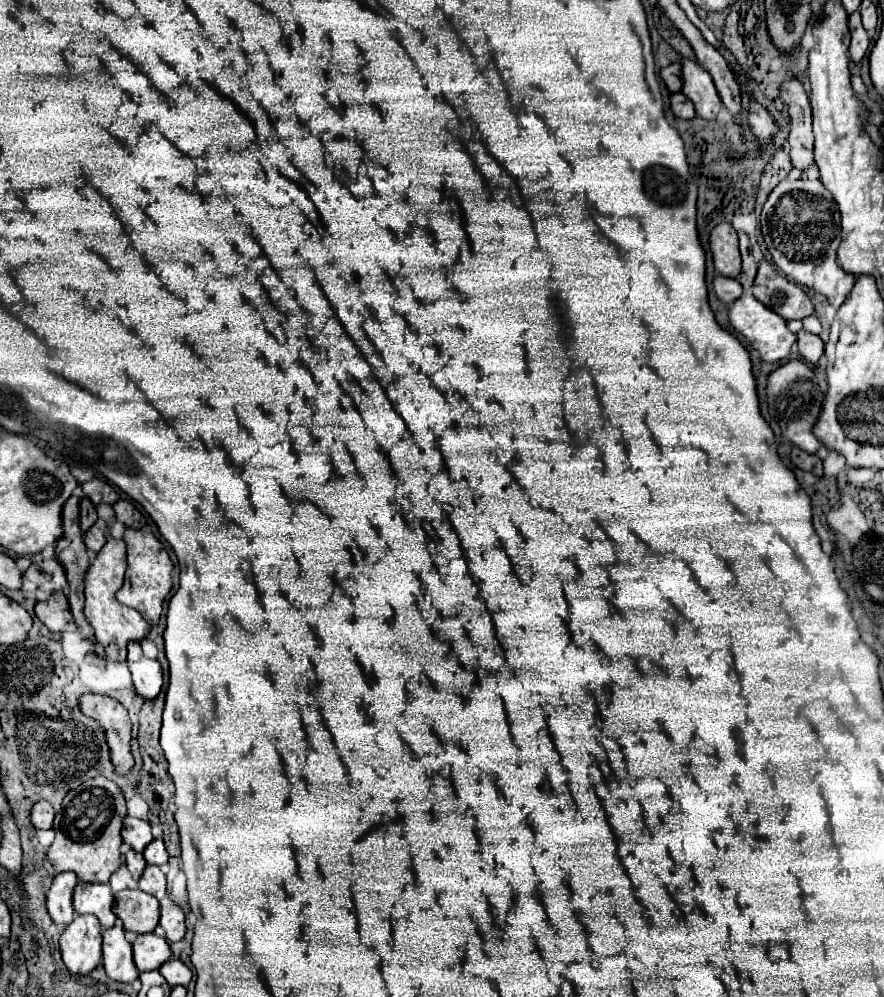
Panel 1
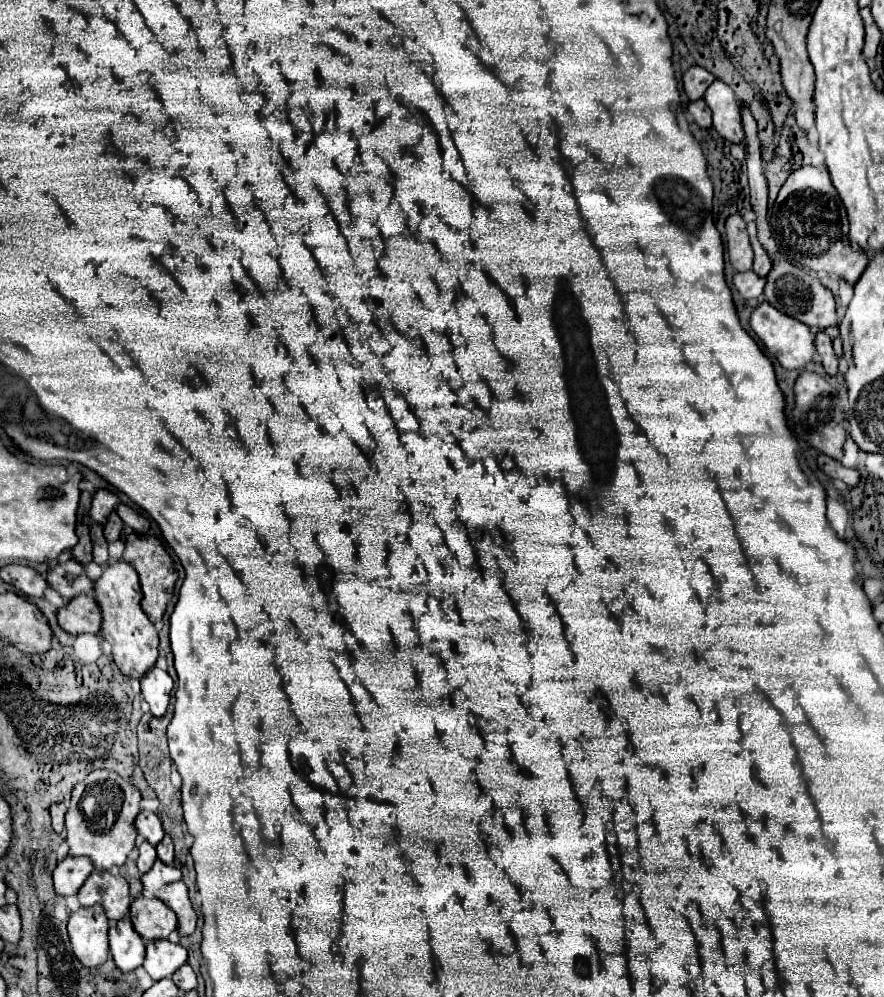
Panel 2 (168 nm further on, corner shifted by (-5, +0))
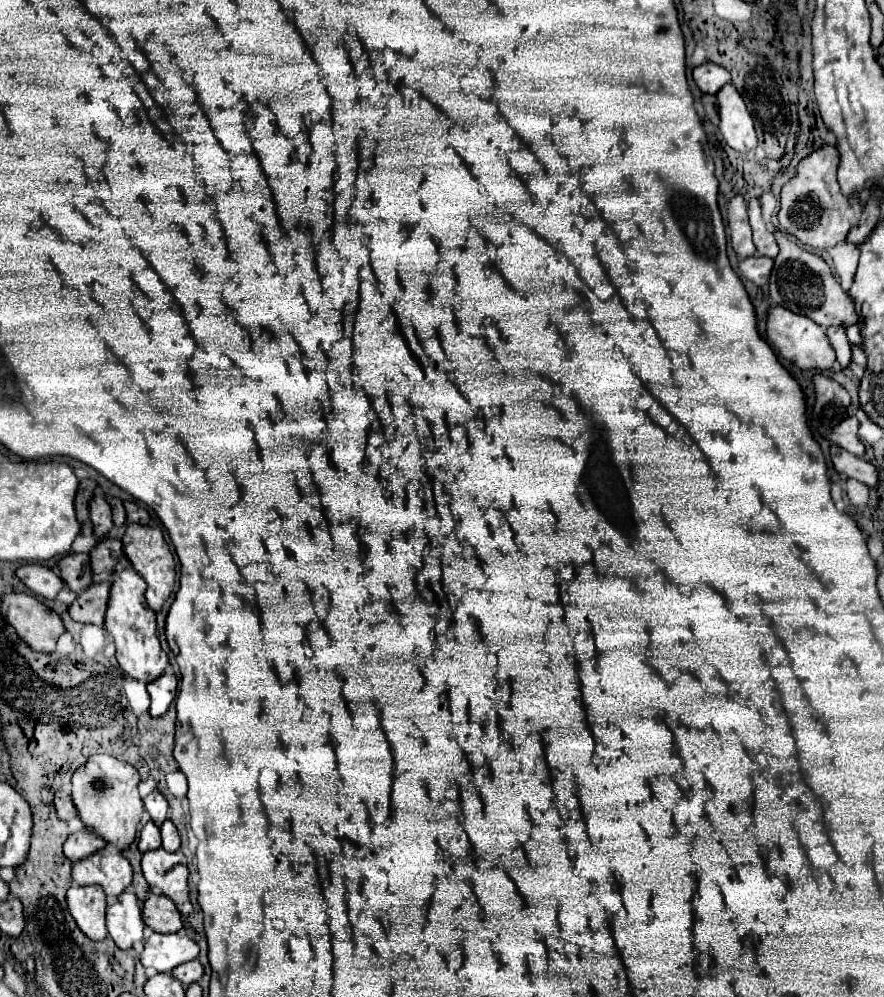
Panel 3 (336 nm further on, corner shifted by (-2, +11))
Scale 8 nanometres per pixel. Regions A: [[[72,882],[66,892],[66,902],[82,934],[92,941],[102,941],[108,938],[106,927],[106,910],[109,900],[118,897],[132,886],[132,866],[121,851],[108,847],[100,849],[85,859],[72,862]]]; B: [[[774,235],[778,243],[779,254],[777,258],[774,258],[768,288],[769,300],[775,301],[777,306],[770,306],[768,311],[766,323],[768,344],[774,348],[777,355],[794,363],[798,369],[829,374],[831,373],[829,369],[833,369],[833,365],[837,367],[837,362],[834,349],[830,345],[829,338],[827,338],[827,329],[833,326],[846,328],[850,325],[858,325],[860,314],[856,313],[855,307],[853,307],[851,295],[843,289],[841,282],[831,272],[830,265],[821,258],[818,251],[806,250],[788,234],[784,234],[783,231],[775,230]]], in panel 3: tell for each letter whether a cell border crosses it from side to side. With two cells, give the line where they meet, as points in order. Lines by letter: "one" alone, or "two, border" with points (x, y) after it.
A: two, border (73, 883), (82, 885), (96, 883), (109, 899)
B: two, border (777, 306), (784, 306), (796, 314), (803, 314), (826, 329)

